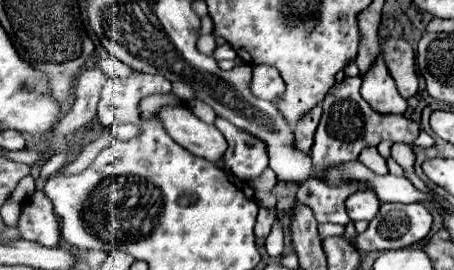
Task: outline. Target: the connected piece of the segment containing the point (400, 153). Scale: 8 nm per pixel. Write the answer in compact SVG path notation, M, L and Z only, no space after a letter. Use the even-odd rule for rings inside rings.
M403 142L393 144L391 158L393 158L397 164L401 164L401 166L403 166L403 170L407 172L407 178L411 180L411 184L415 184L415 188L429 192L429 188L425 186L425 182L423 182L423 180L419 180L419 176L417 176L417 174L415 174L415 170L413 170L415 154L413 154L413 150L411 150L411 146L409 146L409 144L403 144Z

